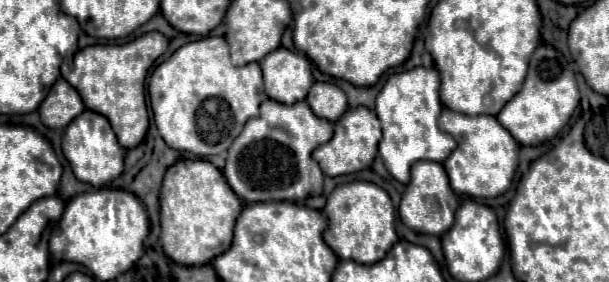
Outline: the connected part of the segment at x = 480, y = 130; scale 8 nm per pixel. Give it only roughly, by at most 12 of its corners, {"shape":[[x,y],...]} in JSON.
{"shape":[[444,108],[458,142],[450,188],[496,198],[510,188],[520,144],[494,116]]}

